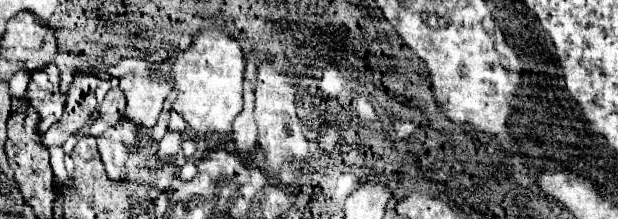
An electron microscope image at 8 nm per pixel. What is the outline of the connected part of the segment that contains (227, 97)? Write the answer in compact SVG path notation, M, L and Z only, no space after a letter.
M221 29L199 33L193 45L175 57L177 99L173 111L185 119L193 133L229 133L235 115L243 109L243 69L243 51L231 35Z

